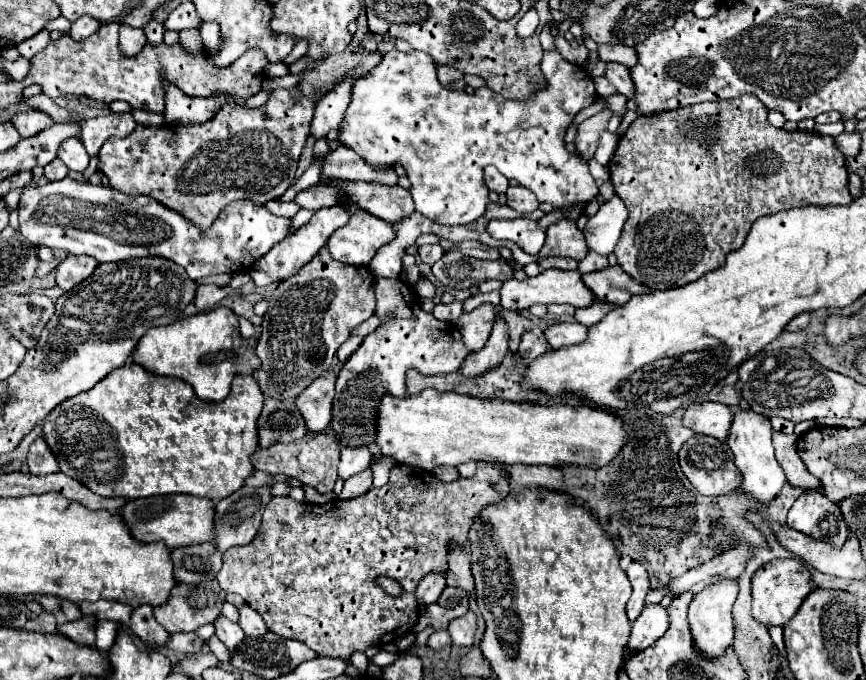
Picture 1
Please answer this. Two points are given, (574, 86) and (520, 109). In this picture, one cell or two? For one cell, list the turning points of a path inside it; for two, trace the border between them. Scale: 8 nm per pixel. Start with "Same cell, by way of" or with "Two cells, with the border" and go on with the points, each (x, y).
Same cell, by way of (546, 99)

